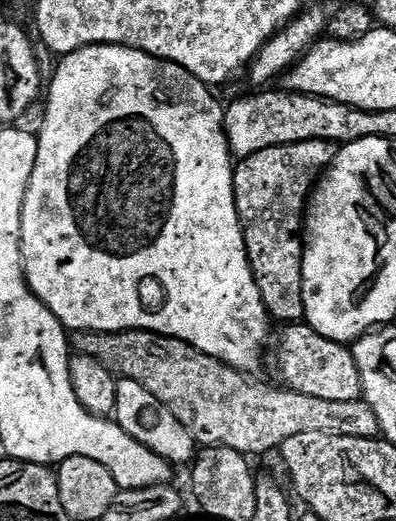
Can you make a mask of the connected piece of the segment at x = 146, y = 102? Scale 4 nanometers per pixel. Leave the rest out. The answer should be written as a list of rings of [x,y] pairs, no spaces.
[[[89,45],[83,49],[76,50],[75,53],[65,54],[61,58],[58,70],[54,73],[54,78],[49,78],[48,92],[46,97],[46,114],[42,117],[42,130],[37,130],[38,150],[36,151],[36,167],[32,167],[32,179],[26,188],[26,198],[22,204],[22,265],[26,269],[26,281],[39,299],[46,304],[48,311],[56,315],[56,319],[68,331],[74,333],[127,333],[130,329],[143,329],[149,333],[158,333],[161,337],[175,337],[200,351],[204,355],[212,355],[216,360],[222,361],[228,367],[239,369],[241,373],[254,375],[262,365],[262,356],[266,353],[266,340],[270,337],[270,325],[272,318],[269,311],[264,307],[264,299],[260,299],[260,287],[256,287],[256,279],[252,275],[250,260],[246,254],[246,240],[242,234],[242,220],[236,211],[236,199],[234,198],[234,171],[235,162],[232,160],[230,144],[226,138],[226,131],[222,128],[222,118],[224,116],[223,102],[218,102],[213,97],[211,86],[204,84],[196,75],[184,71],[171,61],[161,61],[158,57],[148,55],[139,49],[130,49],[127,45]]]

